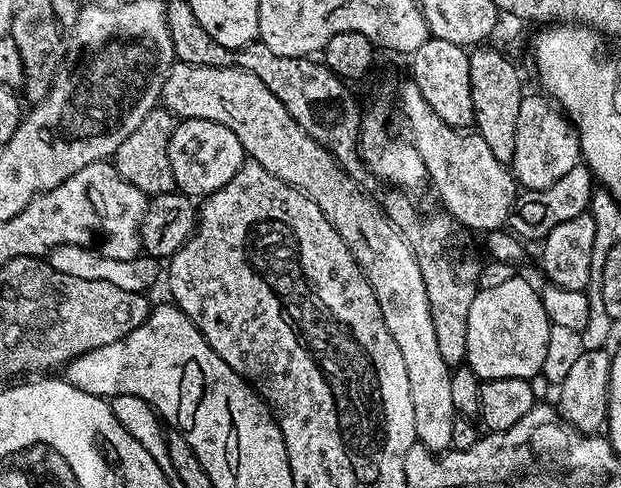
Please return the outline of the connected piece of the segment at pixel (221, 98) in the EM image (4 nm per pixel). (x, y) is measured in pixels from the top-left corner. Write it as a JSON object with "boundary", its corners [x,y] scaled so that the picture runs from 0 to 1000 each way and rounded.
{"boundary":[[[330,125],[280,127],[256,211],[287,246],[332,244],[366,256],[366,264],[385,281],[406,332],[481,385],[520,428],[520,445],[527,445],[546,486],[552,486],[559,510],[565,510],[578,551],[591,568],[614,635],[617,666],[623,666],[623,682],[636,691],[636,707],[643,707],[643,723],[649,723],[655,781],[662,787],[662,830],[668,838],[671,906],[705,928],[725,922],[731,869],[739,855],[726,824],[726,756],[707,723],[700,658],[694,658],[694,625],[688,617],[688,584],[681,584],[681,559],[675,559],[665,504],[622,445],[612,414],[599,408],[543,324],[485,262],[475,240],[456,223],[449,199],[443,199],[407,145],[391,137],[351,137]]]}

